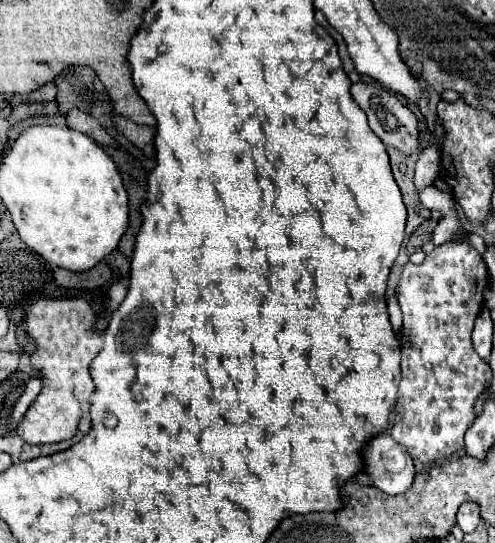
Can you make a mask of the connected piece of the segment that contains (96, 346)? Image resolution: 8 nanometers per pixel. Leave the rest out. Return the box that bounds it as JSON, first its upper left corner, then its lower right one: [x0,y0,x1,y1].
[17,299,103,443]

